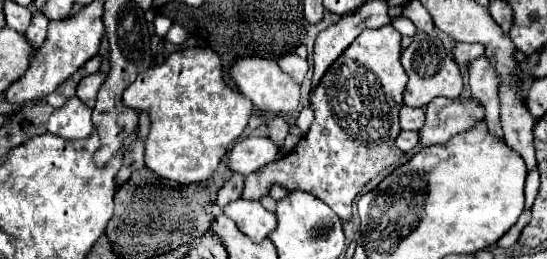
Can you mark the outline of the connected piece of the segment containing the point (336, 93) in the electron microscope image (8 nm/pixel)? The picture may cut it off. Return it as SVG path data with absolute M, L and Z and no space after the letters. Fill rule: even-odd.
M392 24L364 30L340 54L310 94L316 118L308 134L300 138L286 158L270 162L260 172L246 176L242 190L244 200L260 202L270 194L274 184L280 184L286 190L316 194L340 218L350 218L352 202L364 190L366 182L404 156L394 146L400 132L398 110L402 108L402 92L408 80L400 64L400 38L400 32L396 32ZM380 88L384 96L380 96Z

